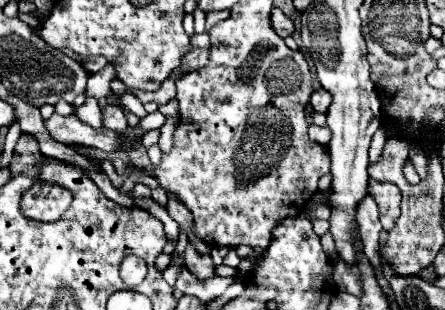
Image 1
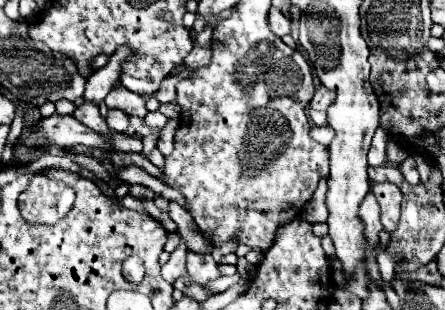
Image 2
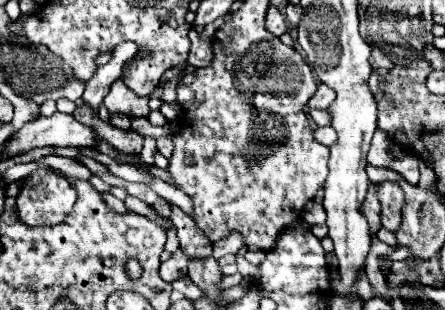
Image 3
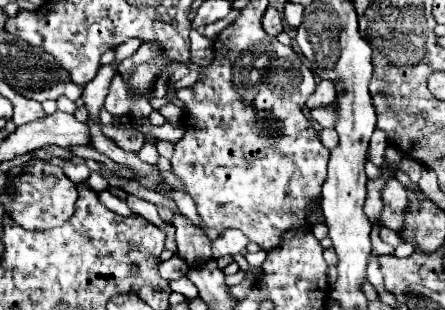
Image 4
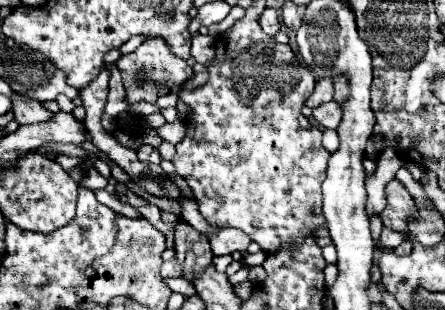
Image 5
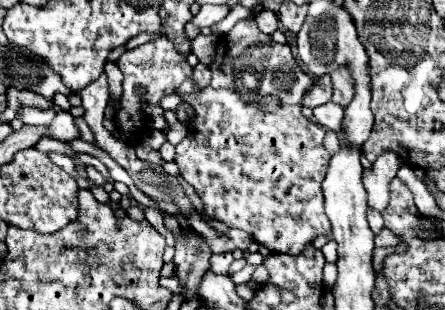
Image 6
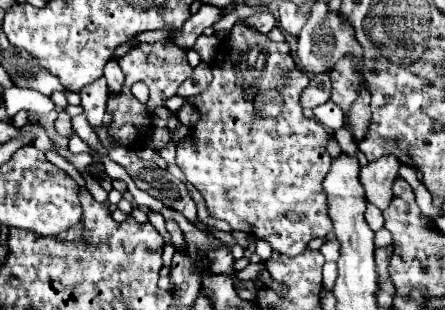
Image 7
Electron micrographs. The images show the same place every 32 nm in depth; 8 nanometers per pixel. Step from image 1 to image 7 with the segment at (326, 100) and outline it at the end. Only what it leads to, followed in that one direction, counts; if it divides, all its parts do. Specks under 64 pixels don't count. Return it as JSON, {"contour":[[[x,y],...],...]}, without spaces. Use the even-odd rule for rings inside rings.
{"contour":[[[314,74],[310,78],[310,84],[304,88],[300,96],[302,108],[316,108],[324,104],[330,98],[330,76],[324,74]]]}

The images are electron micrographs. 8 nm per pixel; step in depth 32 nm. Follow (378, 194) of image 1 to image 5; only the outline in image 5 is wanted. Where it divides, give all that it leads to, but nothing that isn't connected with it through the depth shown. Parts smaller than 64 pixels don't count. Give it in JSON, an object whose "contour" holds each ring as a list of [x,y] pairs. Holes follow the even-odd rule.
{"contour":[[[392,180],[392,184],[388,184],[388,204],[382,212],[382,222],[386,228],[400,232],[404,238],[410,240],[410,232],[408,226],[414,220],[414,200],[410,196],[410,192],[404,188],[404,184],[400,180]]]}

